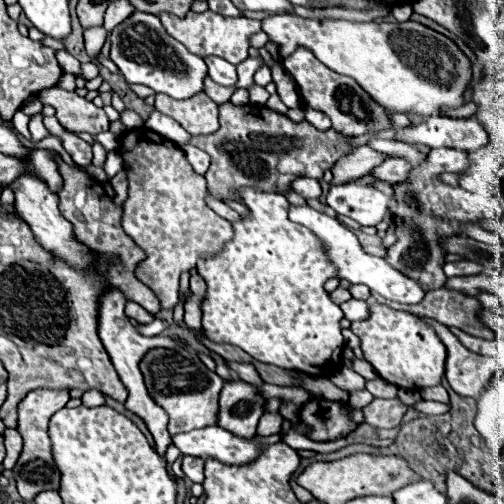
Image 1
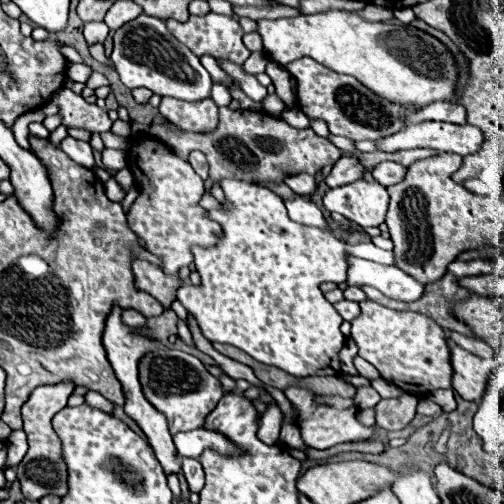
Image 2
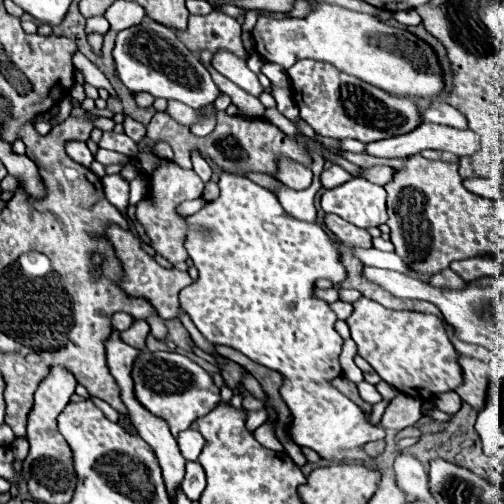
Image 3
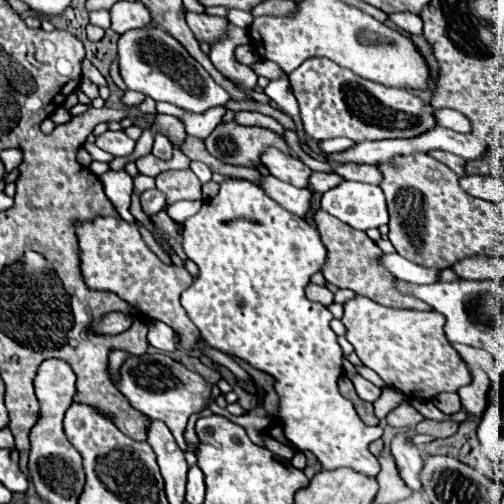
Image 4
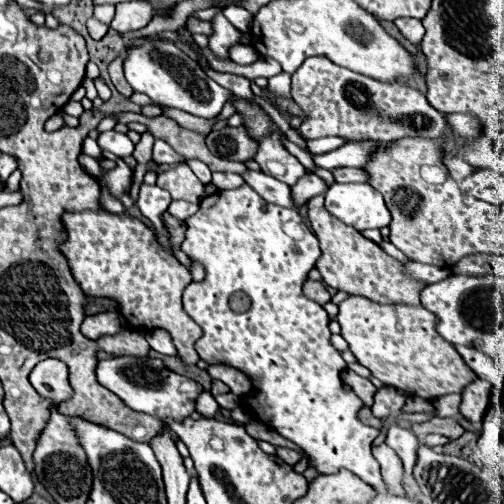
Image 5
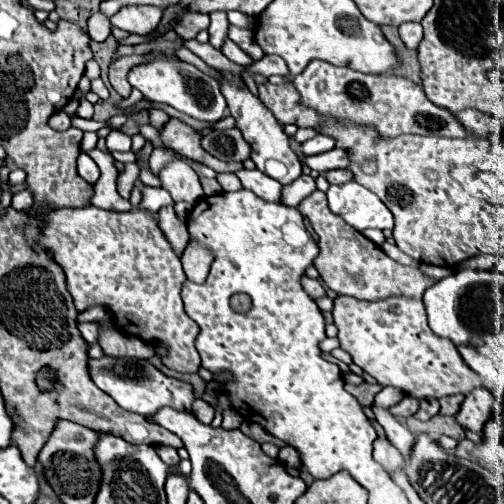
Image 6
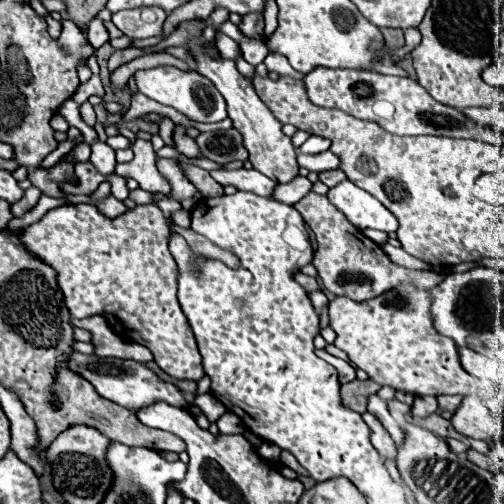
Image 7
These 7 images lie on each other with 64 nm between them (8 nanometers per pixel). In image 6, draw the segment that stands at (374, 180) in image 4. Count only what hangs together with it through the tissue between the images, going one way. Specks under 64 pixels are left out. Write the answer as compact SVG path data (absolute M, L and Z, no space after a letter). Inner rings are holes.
M344 168L344 170L328 170L328 172L324 172L324 178L326 178L330 184L344 184L344 182L352 180L352 174L346 172L346 168Z

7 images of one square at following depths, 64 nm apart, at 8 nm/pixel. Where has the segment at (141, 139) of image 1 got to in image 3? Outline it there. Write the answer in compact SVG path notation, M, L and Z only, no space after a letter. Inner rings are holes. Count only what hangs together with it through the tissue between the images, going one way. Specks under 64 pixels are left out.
M172 162L160 166L150 176L150 180L152 180L152 184L150 184L150 190L148 190L146 198L136 204L136 218L146 228L146 234L152 240L152 248L158 254L168 258L172 264L186 262L188 254L186 254L186 248L184 248L184 236L188 232L188 224L186 224L186 218L176 214L176 206L184 200L200 198L202 190L204 190L204 182L198 178L198 174L194 170L184 170L184 168L180 168Z

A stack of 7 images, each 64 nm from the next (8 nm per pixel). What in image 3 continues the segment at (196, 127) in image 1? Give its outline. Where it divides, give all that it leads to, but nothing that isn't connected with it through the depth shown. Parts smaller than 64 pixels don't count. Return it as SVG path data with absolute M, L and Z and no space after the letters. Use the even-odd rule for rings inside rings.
M168 102L168 110L166 110L176 122L180 122L180 124L184 124L184 126L190 126L190 124L194 124L198 118L200 118L200 114L204 112L204 110L200 110L200 112L196 112L194 108L188 108L188 106L184 106L184 104L180 104L180 102Z

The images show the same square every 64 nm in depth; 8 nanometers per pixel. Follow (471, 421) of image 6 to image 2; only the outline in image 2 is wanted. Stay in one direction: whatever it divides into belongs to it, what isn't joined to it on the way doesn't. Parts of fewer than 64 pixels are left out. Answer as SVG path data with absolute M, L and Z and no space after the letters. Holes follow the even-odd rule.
M448 340L448 344L450 344L450 350L452 350L452 366L454 366L454 384L452 386L454 386L454 390L468 402L480 402L486 388L488 388L488 376L494 368L494 362L472 356L472 354L464 352L462 348L456 348L456 344L452 344L450 340Z

